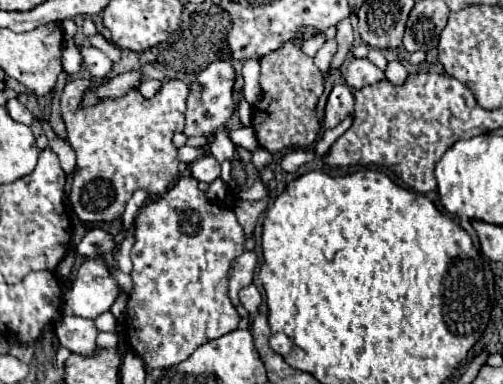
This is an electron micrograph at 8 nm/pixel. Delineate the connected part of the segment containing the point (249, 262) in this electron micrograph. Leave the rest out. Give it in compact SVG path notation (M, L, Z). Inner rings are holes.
M244 252L240 258L232 262L232 268L228 274L228 298L232 300L234 306L238 306L238 292L252 282L254 268L256 268L254 252Z

